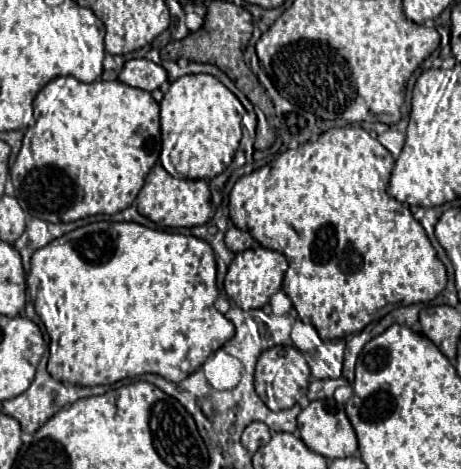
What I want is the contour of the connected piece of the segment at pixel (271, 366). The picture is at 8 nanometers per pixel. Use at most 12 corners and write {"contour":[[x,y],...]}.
{"contour":[[293,346],[257,360],[255,392],[269,410],[307,394],[309,366]]}

